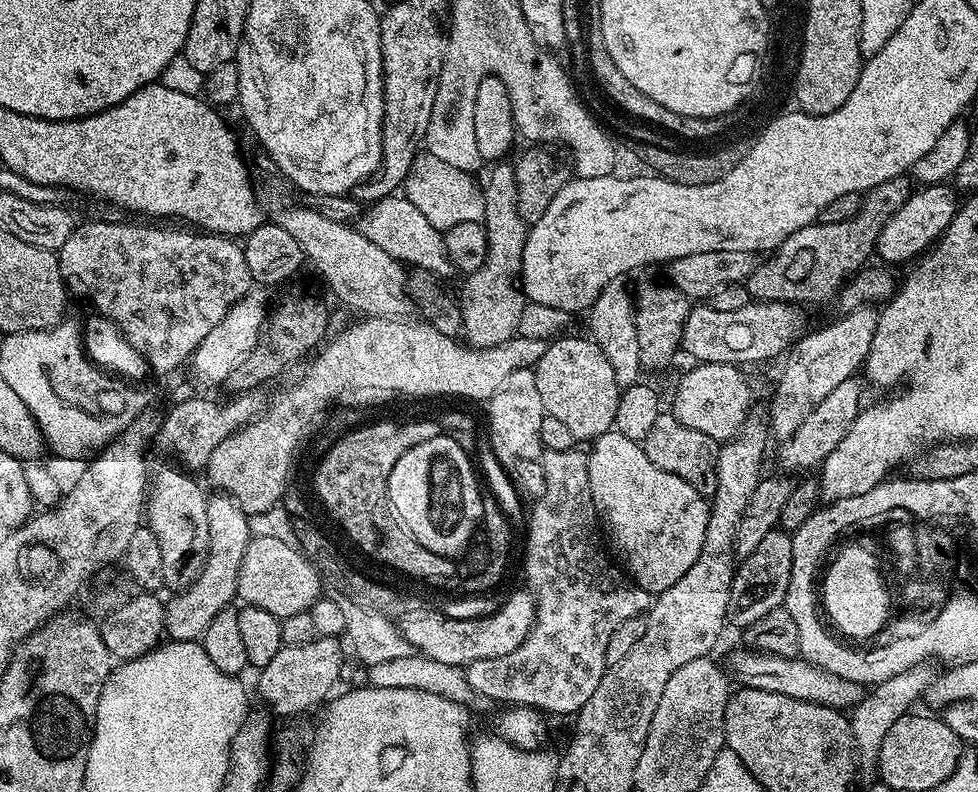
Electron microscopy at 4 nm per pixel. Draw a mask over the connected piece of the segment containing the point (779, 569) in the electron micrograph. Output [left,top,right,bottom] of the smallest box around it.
[727,530,794,630]

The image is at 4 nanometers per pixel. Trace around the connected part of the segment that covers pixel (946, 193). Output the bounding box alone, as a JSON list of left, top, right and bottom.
[875,183,958,264]

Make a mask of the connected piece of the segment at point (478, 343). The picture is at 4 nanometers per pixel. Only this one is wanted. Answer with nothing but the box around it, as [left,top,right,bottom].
[458,162,529,347]

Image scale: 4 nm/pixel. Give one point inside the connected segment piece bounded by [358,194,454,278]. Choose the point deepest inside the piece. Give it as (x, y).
(393, 222)

